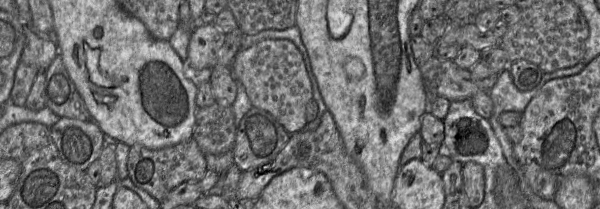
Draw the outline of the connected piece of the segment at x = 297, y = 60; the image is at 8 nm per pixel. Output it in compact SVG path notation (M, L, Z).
M266 39L249 48L241 48L230 69L237 83L243 85L253 107L270 113L290 135L305 128L308 123L306 105L313 99L313 91L303 57L294 43L290 40Z

